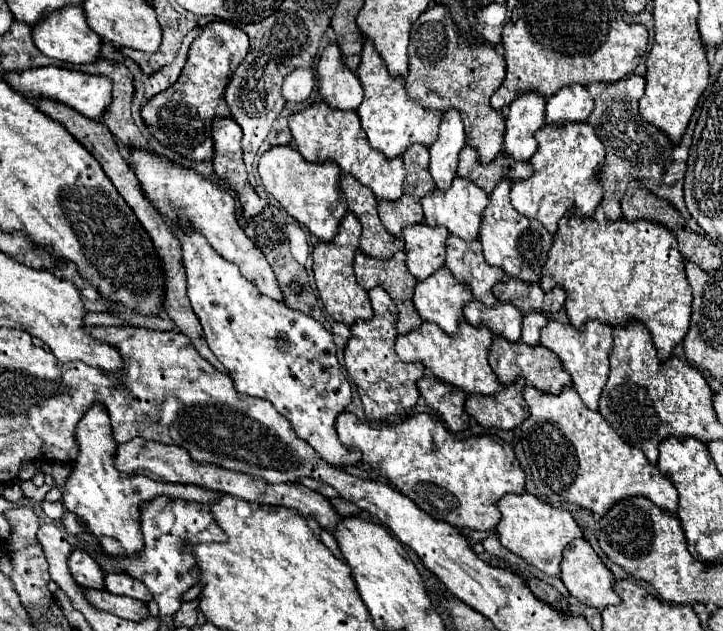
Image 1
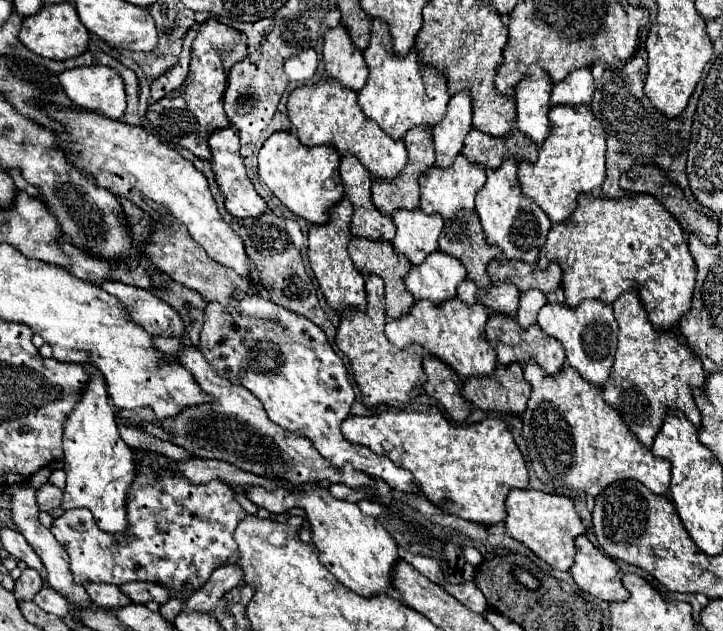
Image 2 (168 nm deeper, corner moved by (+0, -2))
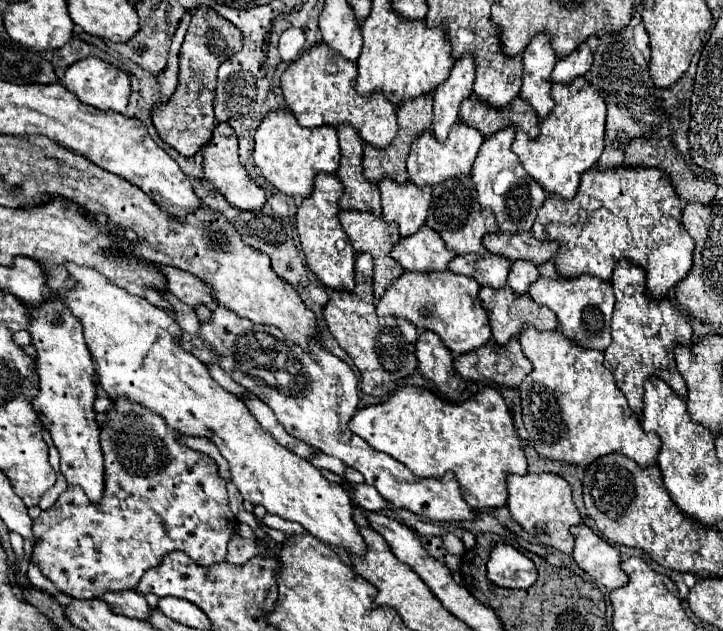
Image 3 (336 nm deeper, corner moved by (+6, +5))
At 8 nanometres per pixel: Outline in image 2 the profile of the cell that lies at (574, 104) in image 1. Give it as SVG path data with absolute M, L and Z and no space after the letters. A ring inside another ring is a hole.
M588 67L570 73L564 81L556 83L552 89L550 105L590 105L594 95L594 79Z

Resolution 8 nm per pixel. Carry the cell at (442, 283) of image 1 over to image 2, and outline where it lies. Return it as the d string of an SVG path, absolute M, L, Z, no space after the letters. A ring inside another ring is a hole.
M436 251L434 255L428 255L422 265L410 269L406 289L414 299L426 299L436 307L442 307L456 297L456 289L466 277L466 269L458 259Z

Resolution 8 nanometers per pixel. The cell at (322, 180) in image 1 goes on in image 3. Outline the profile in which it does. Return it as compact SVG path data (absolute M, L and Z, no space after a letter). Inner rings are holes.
M272 110L268 112L254 136L254 164L262 170L262 176L274 184L280 192L306 198L312 192L314 176L318 172L334 174L340 162L340 146L338 134L332 126L318 126L318 128L302 128L292 112L288 110Z

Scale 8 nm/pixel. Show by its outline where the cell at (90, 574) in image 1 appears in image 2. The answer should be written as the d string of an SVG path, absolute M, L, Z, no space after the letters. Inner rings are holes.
M86 581L84 583L84 587L86 587L86 591L92 595L92 599L94 599L94 603L98 605L98 607L122 607L122 605L126 605L126 603L130 603L130 599L126 599L120 591L118 591L118 587L116 585L102 585L102 583L92 583L92 581Z

